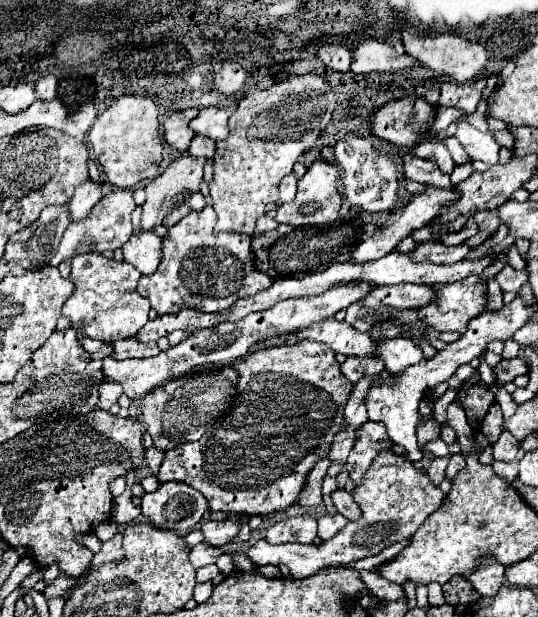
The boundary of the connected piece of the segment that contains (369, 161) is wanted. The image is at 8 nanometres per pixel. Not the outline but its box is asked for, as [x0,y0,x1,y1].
[333,134,401,212]

